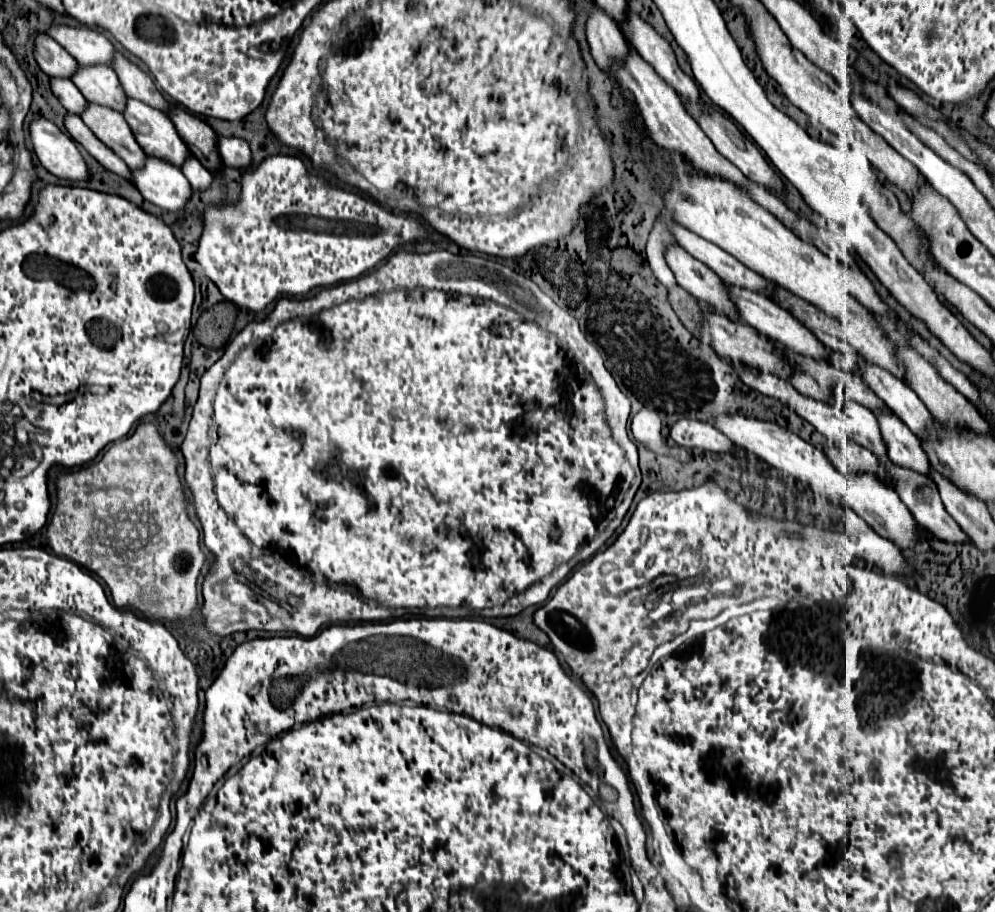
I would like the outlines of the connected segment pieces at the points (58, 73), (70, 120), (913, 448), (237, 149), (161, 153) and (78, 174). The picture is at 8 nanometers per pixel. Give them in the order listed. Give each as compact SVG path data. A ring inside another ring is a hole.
M37 36L35 56L39 68L51 78L73 78L73 74L79 68L77 60L51 36Z
M67 114L65 126L67 126L69 134L73 136L73 140L77 140L103 168L107 168L109 172L115 172L117 176L123 176L123 178L129 180L129 182L133 182L131 170L127 168L127 164L125 164L115 152L111 152L111 148L107 148L107 146L85 126L85 122L83 122L79 116Z
M877 414L877 420L889 450L889 460L901 468L911 468L923 476L929 476L931 464L921 448L921 440L893 414Z
M219 136L217 148L219 148L219 154L223 158L223 164L229 166L229 168L245 170L253 162L249 144L241 138L223 138L223 136Z
M129 98L123 116L129 122L139 146L149 152L149 156L167 160L177 168L185 164L187 156L191 156L191 150L181 140L175 124L165 112Z
M35 120L31 122L31 142L39 162L49 170L53 176L71 182L85 182L91 176L89 166L85 164L81 152L77 150L75 142L63 134L53 122L49 120Z

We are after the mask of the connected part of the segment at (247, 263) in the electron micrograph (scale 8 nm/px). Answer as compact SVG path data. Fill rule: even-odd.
M269 156L263 160L263 164L251 172L247 172L243 176L243 194L241 194L241 202L235 206L235 208L219 208L217 206L211 206L211 208L205 208L203 212L203 218L205 218L205 232L199 240L199 250L197 250L197 262L203 266L205 274L217 284L217 288L221 290L221 294L235 302L237 306L243 306L243 308L249 308L253 312L261 312L269 302L277 300L279 296L301 296L301 294L309 294L313 288L323 288L323 286L333 286L337 282L345 282L345 280L353 280L353 278L359 278L361 274L365 274L367 270L375 268L381 260L385 260L389 254L393 254L393 250L401 244L409 244L413 240L421 240L425 238L425 232L421 230L421 226L413 220L413 218L407 218L403 214L393 214L391 210L383 210L375 200L367 200L359 194L353 194L353 192L347 192L347 190L339 190L339 188L329 188L329 184L317 176L311 176L307 172L307 168L295 160L293 156ZM315 218L321 218L325 220L325 224L317 224L317 226L327 226L327 230L313 230L313 224L311 220Z

